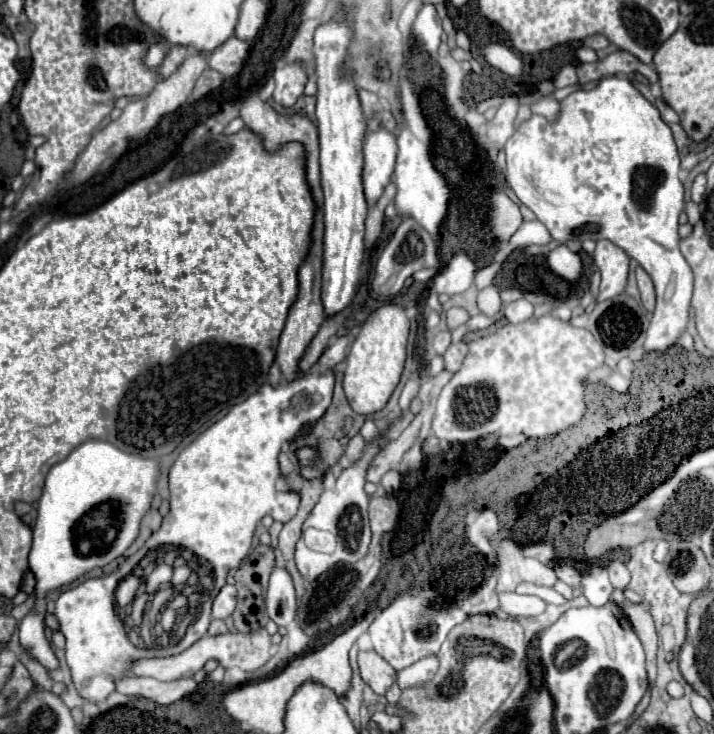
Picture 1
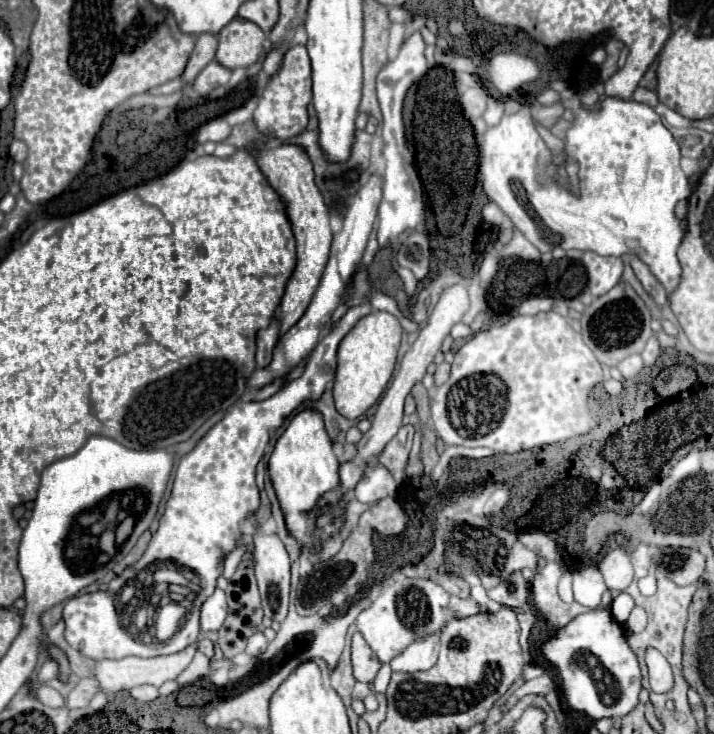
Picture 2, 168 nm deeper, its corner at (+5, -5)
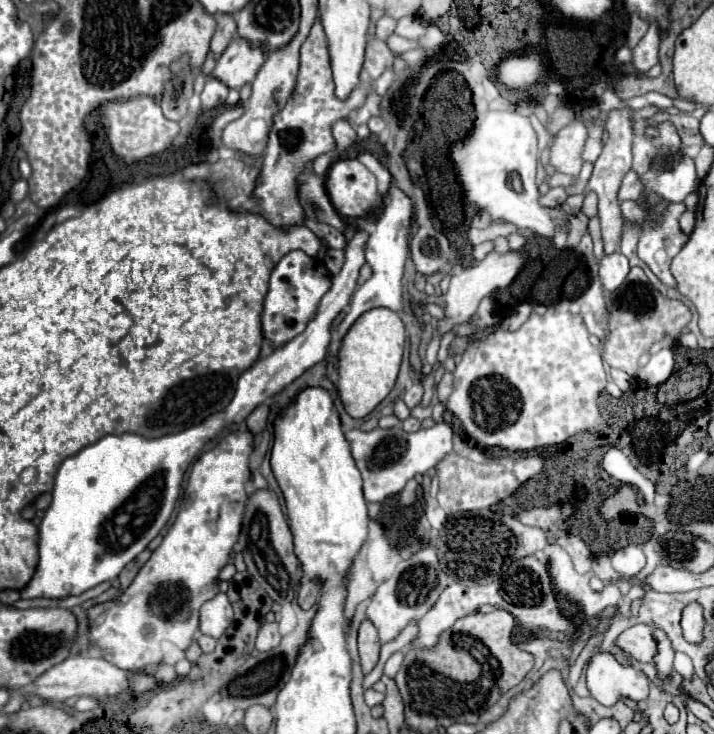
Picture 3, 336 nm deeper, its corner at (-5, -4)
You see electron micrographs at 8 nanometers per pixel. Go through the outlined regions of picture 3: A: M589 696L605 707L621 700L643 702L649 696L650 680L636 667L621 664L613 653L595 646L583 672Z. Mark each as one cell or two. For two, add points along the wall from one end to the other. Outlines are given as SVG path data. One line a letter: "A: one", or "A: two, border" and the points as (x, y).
A: one

